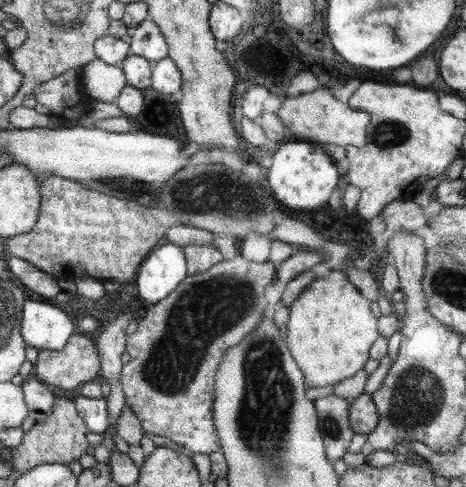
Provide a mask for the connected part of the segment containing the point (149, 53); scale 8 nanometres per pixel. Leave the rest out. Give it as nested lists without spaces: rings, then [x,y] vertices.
[[[146,18],[130,33],[132,42],[130,54],[142,56],[150,64],[156,63],[168,57],[169,46],[158,28],[158,25],[150,18]]]

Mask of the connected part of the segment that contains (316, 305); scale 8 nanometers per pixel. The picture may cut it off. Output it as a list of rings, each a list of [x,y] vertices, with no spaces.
[[[348,266],[341,271],[326,270],[324,276],[312,281],[300,296],[289,307],[290,314],[287,322],[288,344],[291,355],[296,356],[296,362],[307,377],[307,383],[312,388],[327,387],[353,377],[363,370],[368,362],[369,352],[378,339],[378,320],[372,316],[370,304],[378,300],[380,284],[366,268],[357,269]]]

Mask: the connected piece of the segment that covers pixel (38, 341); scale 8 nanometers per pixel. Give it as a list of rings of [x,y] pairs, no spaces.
[[[31,297],[25,306],[23,335],[29,346],[39,349],[61,351],[68,346],[77,333],[77,324],[68,311],[38,302]]]

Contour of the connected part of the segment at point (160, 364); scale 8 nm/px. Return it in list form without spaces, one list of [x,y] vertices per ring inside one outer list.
[[[240,254],[229,261],[215,264],[210,270],[187,278],[159,303],[148,305],[137,330],[128,337],[130,360],[124,366],[122,383],[128,405],[148,434],[169,438],[195,454],[212,455],[222,447],[215,428],[214,405],[218,391],[218,374],[222,356],[235,347],[248,332],[252,332],[264,317],[268,300],[264,288],[274,282],[276,268],[269,260],[263,263],[247,261]]]

